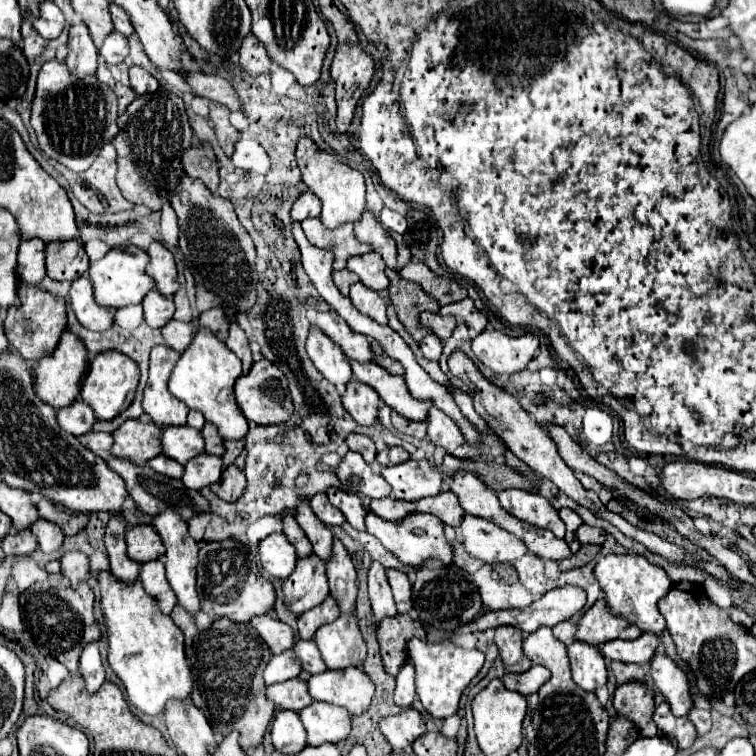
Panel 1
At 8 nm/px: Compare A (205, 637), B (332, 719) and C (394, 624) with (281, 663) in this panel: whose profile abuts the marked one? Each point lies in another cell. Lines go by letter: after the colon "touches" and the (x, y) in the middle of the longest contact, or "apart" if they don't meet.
A: touches (263, 670)
B: apart
C: apart

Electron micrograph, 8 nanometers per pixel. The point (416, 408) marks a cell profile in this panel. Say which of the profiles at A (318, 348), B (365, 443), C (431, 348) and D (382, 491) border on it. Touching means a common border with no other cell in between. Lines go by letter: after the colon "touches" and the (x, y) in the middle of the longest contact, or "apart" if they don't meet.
A: touches (351, 366)
B: apart
C: apart
D: apart

